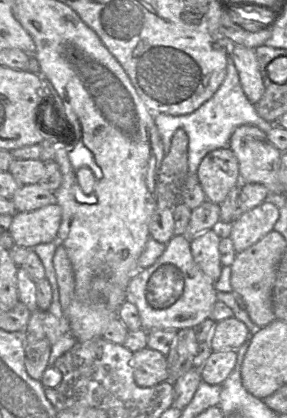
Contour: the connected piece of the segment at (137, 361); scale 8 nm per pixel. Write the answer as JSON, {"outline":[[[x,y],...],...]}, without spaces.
{"outline":[[[147,347],[133,353],[131,367],[140,387],[153,387],[169,379],[166,356]]]}

